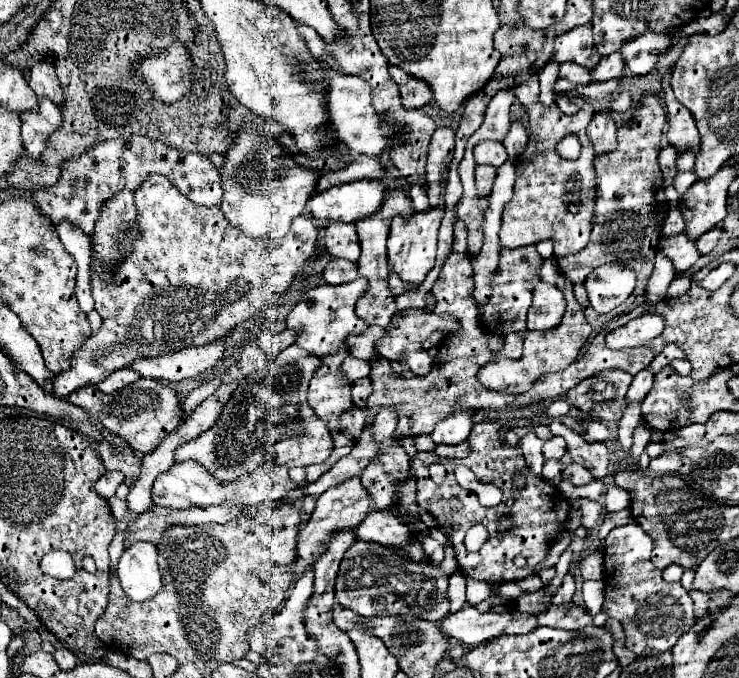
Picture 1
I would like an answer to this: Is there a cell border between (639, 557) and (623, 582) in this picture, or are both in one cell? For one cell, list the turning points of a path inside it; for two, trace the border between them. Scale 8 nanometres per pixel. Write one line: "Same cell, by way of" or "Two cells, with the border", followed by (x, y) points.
Same cell, by way of (627, 563)

